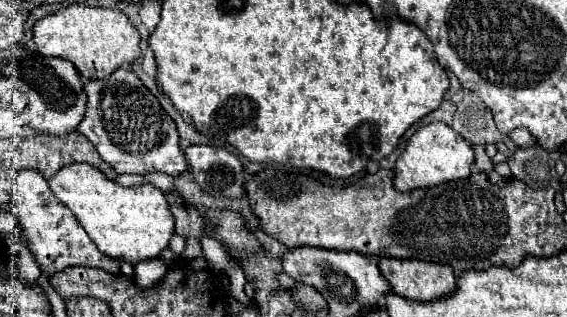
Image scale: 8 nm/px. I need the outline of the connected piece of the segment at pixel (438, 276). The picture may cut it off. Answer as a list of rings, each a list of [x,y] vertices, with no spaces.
[[[379,257],[379,271],[391,289],[407,299],[439,299],[439,295],[449,295],[455,289],[451,267],[441,263]]]

